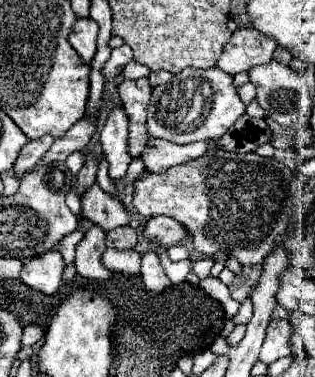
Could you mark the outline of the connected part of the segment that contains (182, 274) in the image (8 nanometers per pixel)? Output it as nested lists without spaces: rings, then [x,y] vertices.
[[[158,249],[156,253],[158,253],[158,257],[160,257],[160,261],[162,261],[162,267],[164,267],[166,275],[170,277],[170,281],[172,281],[174,285],[176,285],[176,283],[182,283],[182,281],[186,279],[186,275],[188,275],[190,267],[192,267],[192,261],[190,261],[190,259],[184,259],[184,261],[174,263],[174,261],[168,259],[166,249]]]

